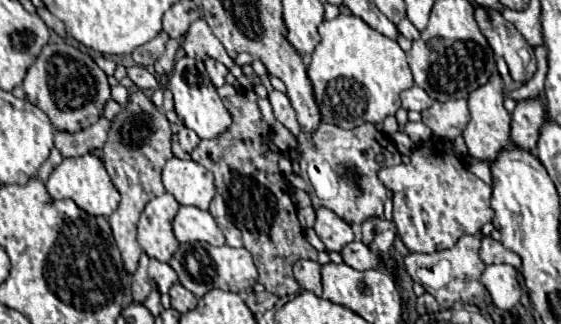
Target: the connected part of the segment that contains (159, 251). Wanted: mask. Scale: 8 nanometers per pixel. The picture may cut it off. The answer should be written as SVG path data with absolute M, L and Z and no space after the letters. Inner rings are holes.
M167 192L163 196L153 198L145 206L137 224L137 242L149 258L169 262L179 248L179 242L175 240L171 230L171 222L177 210L177 200Z

